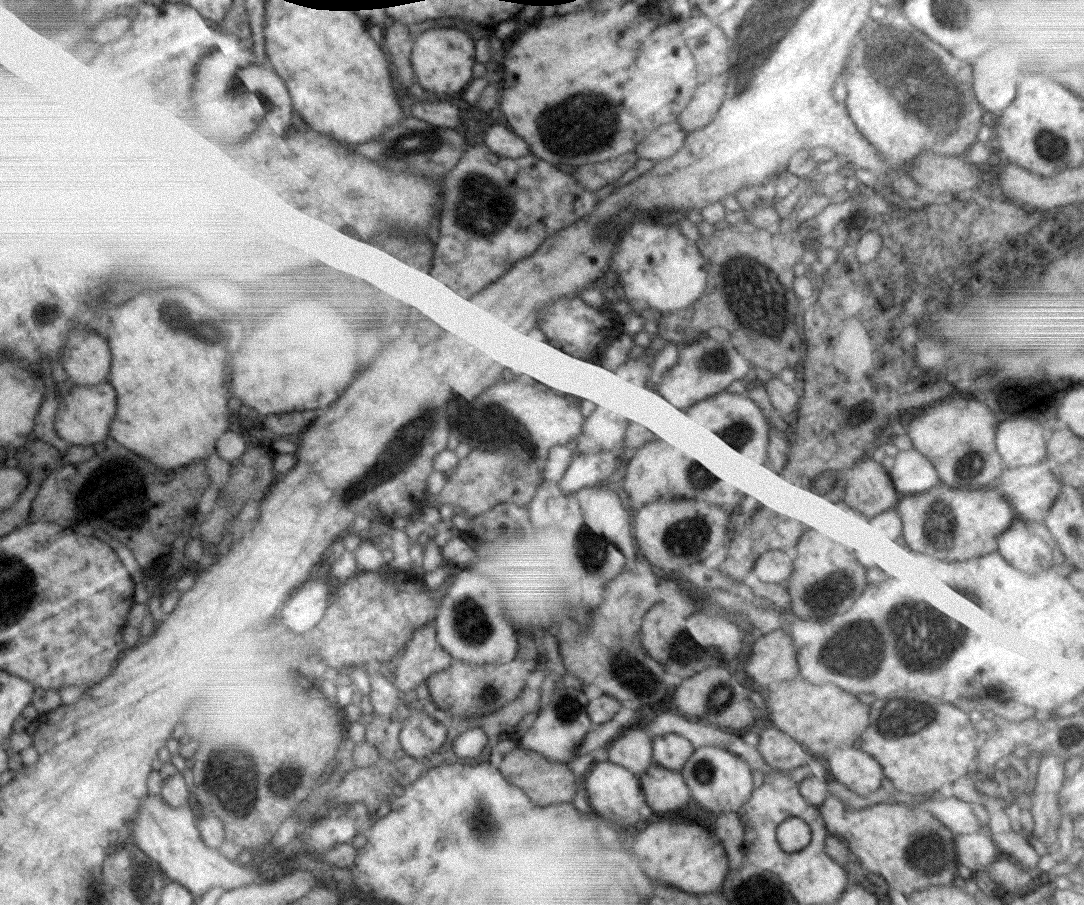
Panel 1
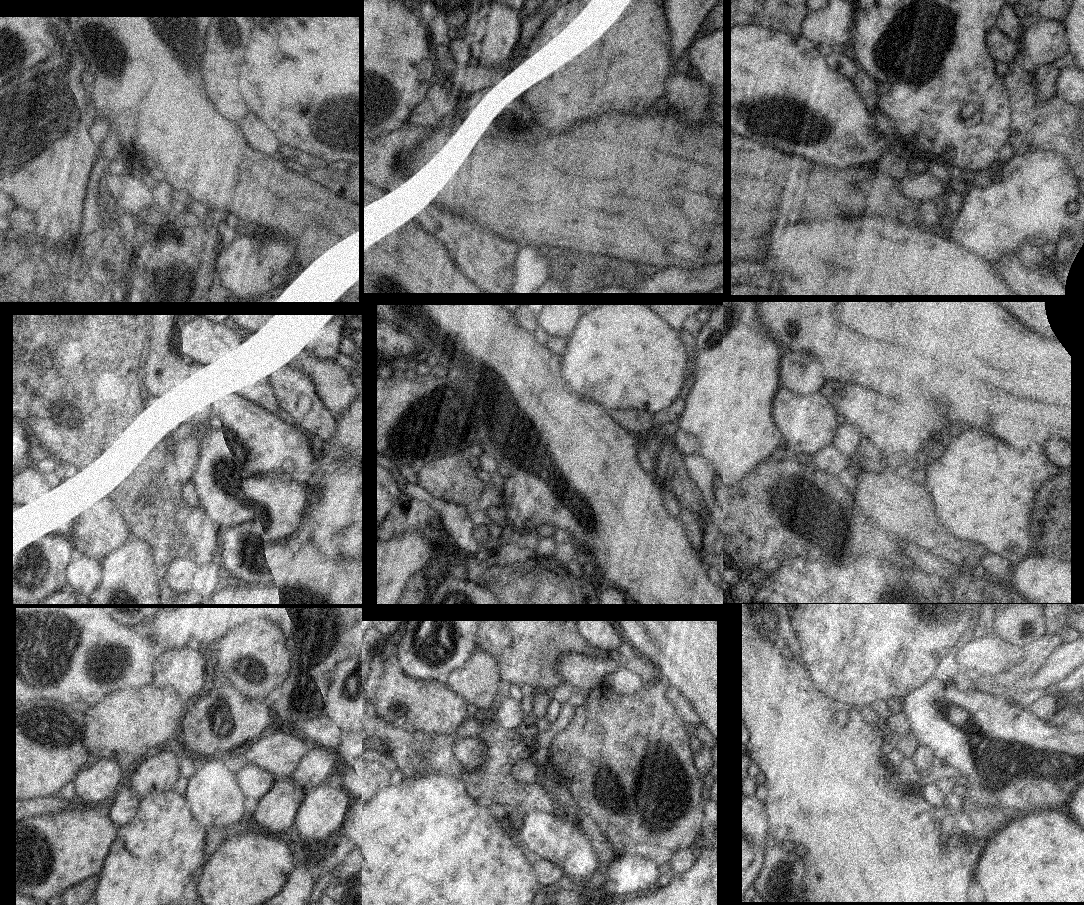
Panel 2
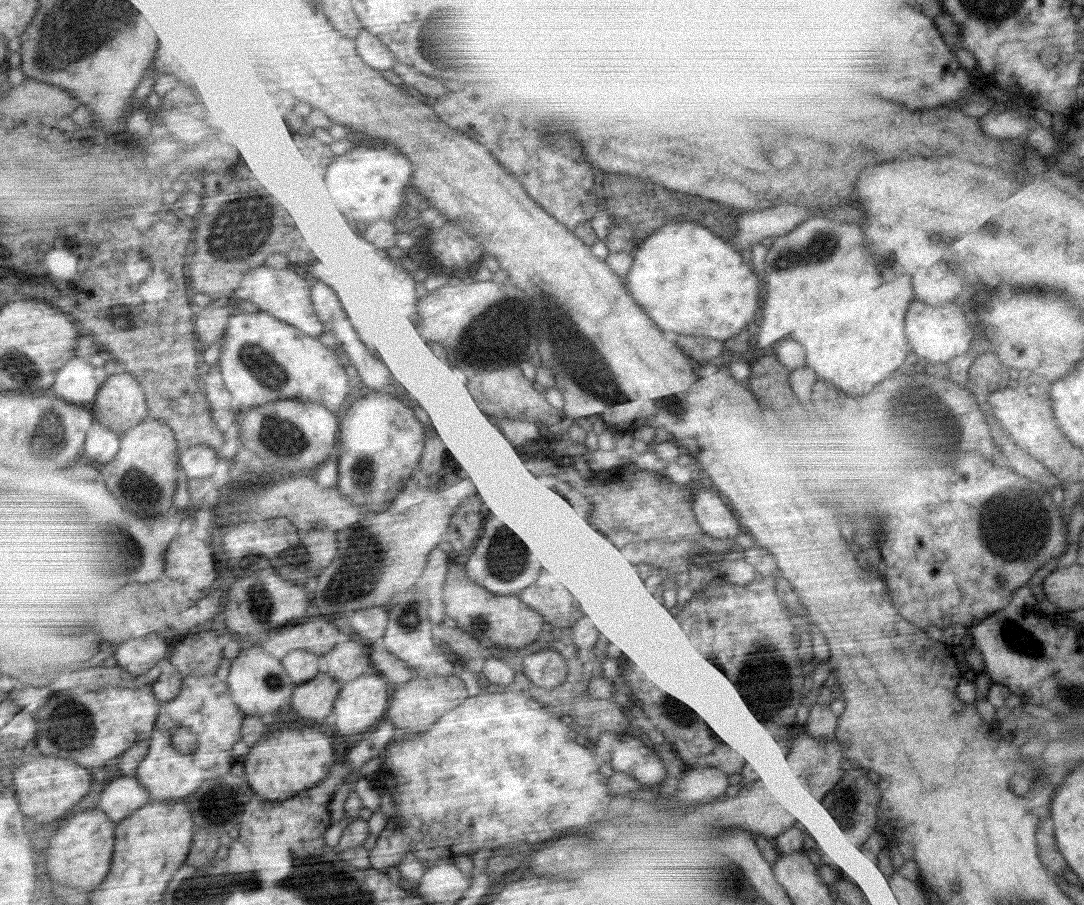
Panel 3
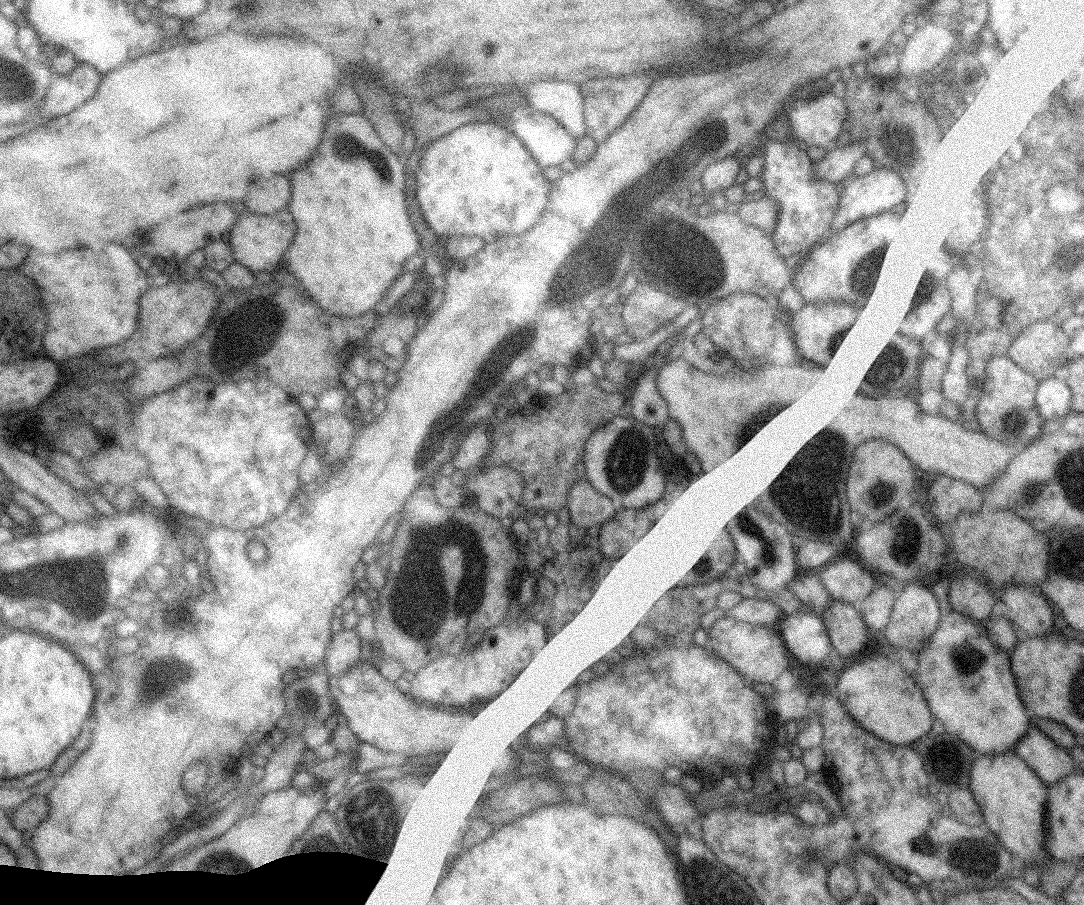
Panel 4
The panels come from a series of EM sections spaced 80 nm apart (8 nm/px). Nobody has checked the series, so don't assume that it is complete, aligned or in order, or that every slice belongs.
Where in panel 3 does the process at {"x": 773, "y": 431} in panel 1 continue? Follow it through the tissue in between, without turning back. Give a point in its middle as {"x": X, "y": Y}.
{"x": 223, "y": 408}

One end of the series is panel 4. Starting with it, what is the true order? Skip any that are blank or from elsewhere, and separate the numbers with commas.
4, 2, 3, 1

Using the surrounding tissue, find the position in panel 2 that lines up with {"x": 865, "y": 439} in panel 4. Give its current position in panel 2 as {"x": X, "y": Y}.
{"x": 270, "y": 615}

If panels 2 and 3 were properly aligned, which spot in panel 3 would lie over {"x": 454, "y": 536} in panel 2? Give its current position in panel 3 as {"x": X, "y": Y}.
{"x": 549, "y": 436}

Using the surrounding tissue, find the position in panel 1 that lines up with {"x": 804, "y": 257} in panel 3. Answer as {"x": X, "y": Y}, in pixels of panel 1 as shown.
{"x": 190, "y": 331}

